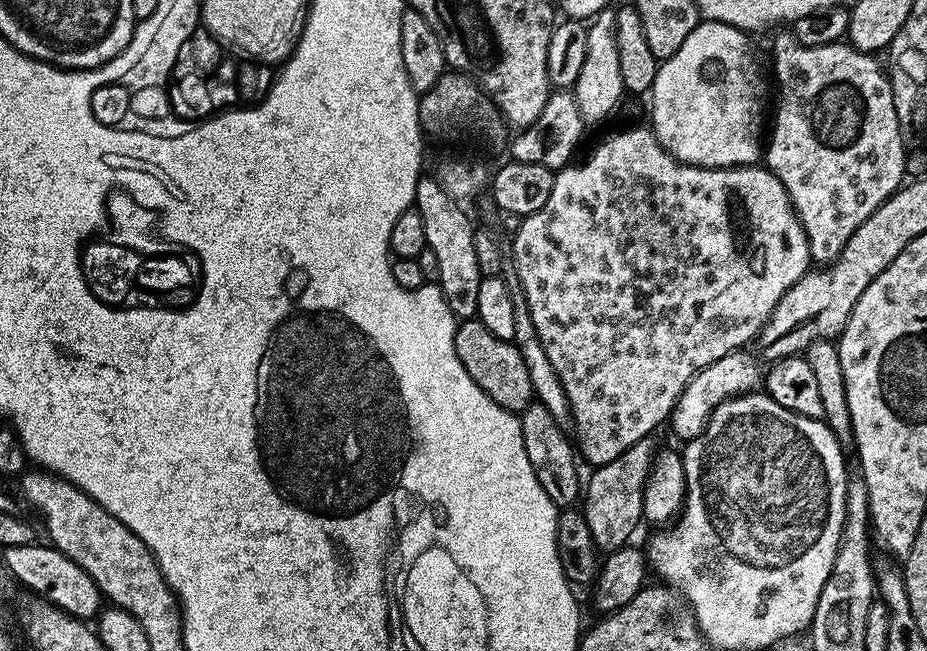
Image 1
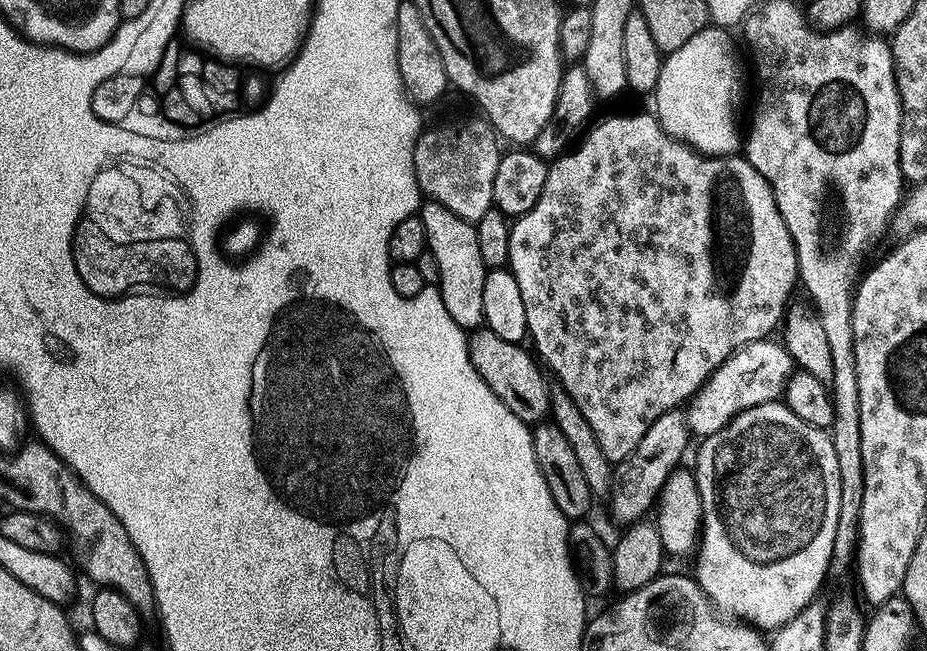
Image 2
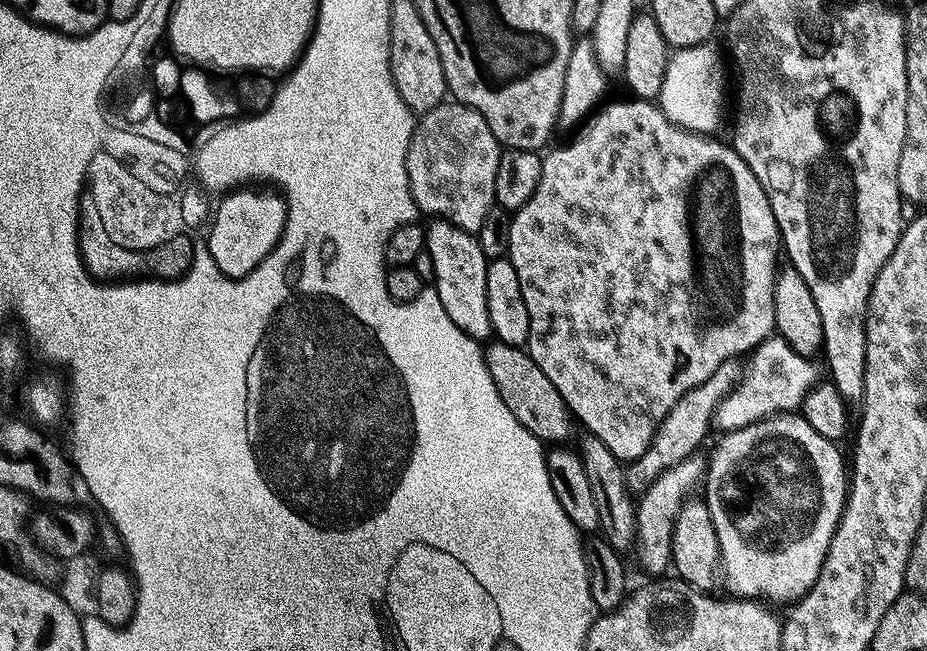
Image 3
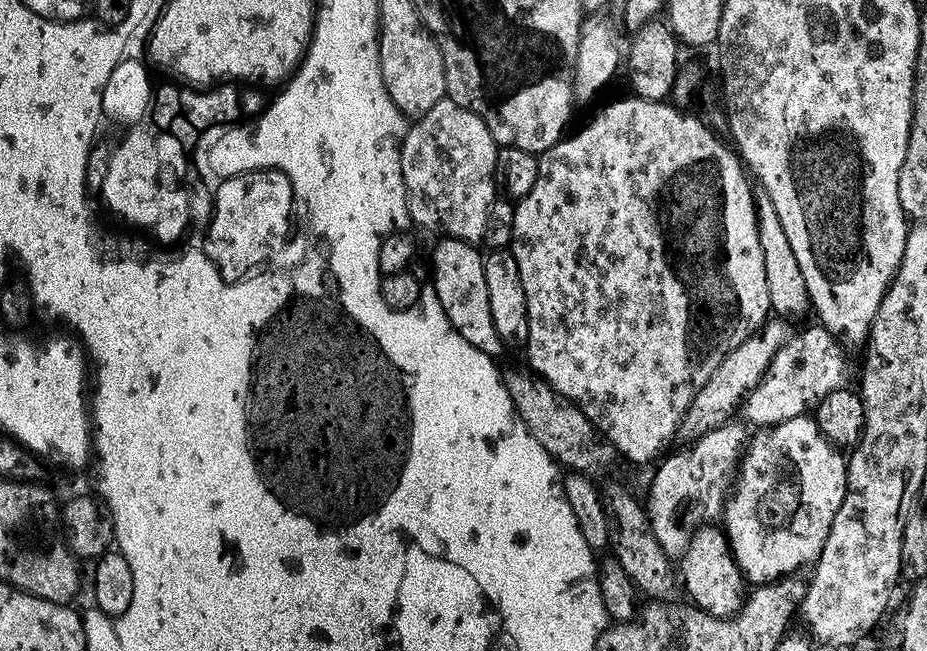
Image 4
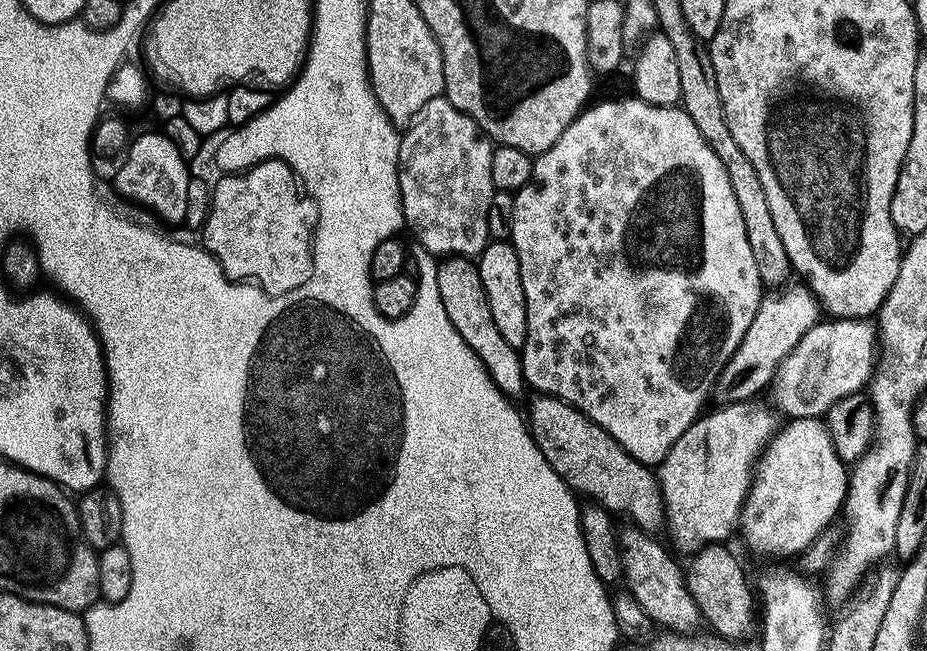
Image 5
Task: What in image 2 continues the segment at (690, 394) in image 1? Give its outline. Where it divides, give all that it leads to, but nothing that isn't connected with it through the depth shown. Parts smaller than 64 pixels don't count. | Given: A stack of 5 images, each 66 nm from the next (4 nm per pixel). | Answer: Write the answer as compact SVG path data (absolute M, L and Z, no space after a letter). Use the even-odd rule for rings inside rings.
M765 338L750 342L745 348L737 348L732 355L726 357L717 368L712 371L708 380L700 387L700 391L692 397L686 408L688 417L688 430L693 437L703 438L722 430L731 422L737 414L750 410L754 406L762 406L779 401L784 394L784 388L788 385L788 380L792 377L794 363L790 353L784 347L783 343L775 339Z

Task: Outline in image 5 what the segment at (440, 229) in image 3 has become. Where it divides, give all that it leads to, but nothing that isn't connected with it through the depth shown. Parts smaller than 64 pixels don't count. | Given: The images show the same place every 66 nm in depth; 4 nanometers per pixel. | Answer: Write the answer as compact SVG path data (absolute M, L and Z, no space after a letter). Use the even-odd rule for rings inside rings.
M450 256L439 261L434 271L438 282L438 294L442 294L442 306L446 306L446 318L450 318L452 328L462 334L462 342L478 354L486 366L494 386L509 398L517 398L526 392L524 368L520 365L520 352L498 334L494 317L490 315L490 302L486 302L486 290L482 286L480 269L467 256Z

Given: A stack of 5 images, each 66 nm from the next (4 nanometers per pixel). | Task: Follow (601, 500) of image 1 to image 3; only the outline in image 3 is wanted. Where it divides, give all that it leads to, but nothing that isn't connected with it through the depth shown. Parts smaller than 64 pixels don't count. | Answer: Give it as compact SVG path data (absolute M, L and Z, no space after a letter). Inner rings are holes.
M733 358L722 362L722 366L718 366L718 370L710 374L710 378L706 378L706 382L694 386L694 390L682 394L682 398L674 402L668 417L660 423L646 454L642 454L627 465L628 486L633 493L643 493L644 489L650 487L662 473L670 470L670 466L678 466L678 462L688 459L699 449L696 447L707 438L708 427L713 427L716 408L729 396L740 380L742 364L738 361L739 359Z

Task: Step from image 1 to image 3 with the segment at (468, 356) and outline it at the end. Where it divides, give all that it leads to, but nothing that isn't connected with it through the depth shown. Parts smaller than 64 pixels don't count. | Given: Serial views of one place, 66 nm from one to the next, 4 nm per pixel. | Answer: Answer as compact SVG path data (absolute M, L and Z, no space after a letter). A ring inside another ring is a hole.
M493 339L484 348L484 361L486 370L490 370L490 378L494 378L494 386L498 386L498 394L502 394L502 402L506 402L510 414L514 414L514 418L518 418L518 422L522 422L530 434L548 446L560 446L568 442L572 436L574 413L566 406L554 382L550 382L550 378L542 374L538 362L530 358L528 351Z

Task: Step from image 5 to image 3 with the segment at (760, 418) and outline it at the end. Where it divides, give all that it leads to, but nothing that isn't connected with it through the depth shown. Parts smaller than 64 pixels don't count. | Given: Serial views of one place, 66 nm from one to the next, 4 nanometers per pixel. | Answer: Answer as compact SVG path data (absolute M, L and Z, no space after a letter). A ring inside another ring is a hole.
M693 454L688 459L678 462L678 466L670 466L670 470L662 473L654 483L645 488L636 505L636 538L634 553L640 568L649 572L649 577L660 578L669 571L672 558L672 535L676 525L676 515L684 501L693 495L692 492L701 487L706 476L706 460L700 454Z

